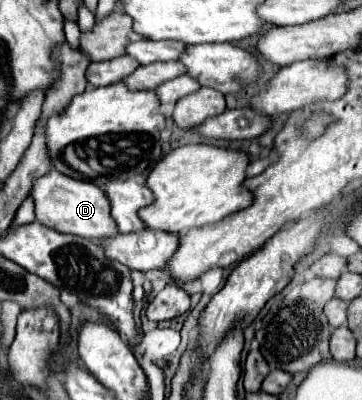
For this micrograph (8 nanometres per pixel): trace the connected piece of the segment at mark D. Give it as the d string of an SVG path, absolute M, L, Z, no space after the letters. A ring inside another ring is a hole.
M50 170L34 180L30 198L34 200L36 206L36 222L56 232L76 234L90 240L102 240L106 236L118 234L118 228L114 228L114 220L110 220L110 204L106 204L102 188L98 188L92 182L74 180L56 170Z

